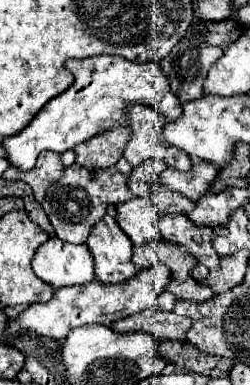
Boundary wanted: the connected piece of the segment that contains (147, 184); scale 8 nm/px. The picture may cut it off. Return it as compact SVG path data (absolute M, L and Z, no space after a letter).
M142 161L142 165L134 167L128 173L128 185L134 195L150 197L152 187L158 183L158 173L164 169L164 163L158 161Z

